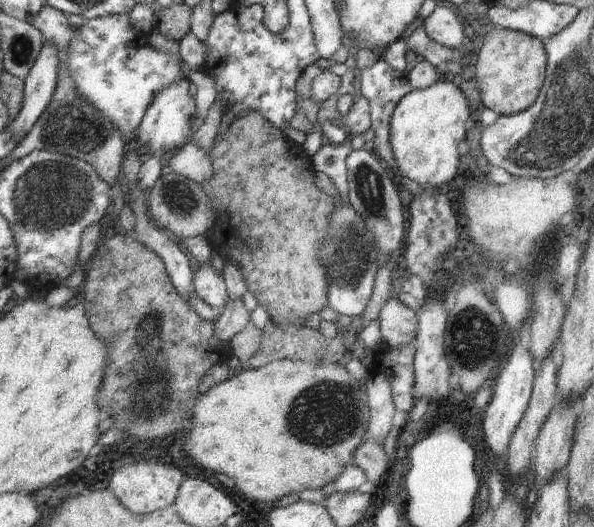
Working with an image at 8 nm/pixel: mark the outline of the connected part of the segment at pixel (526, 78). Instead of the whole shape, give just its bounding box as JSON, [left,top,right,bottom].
[473,26,547,116]

